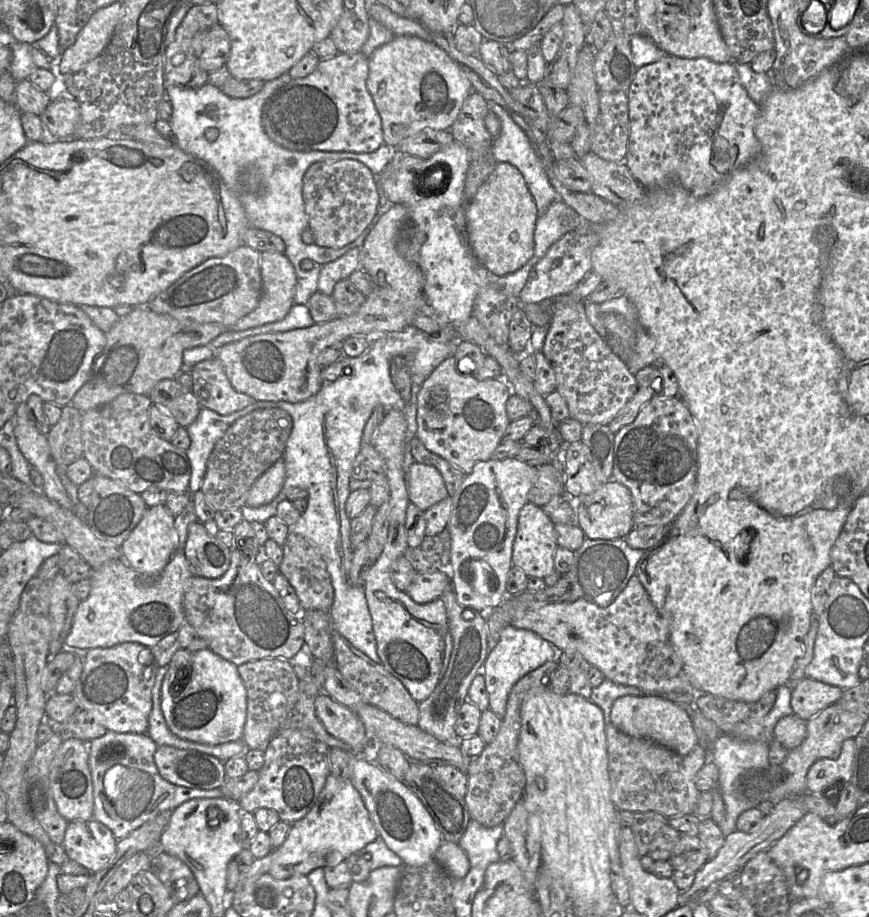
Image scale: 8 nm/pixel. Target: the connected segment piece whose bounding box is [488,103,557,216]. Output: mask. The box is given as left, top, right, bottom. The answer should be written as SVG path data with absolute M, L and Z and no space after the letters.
M488 103L488 110L492 111L501 122L500 134L493 139L491 144L491 152L495 161L497 163L509 163L520 171L535 202L538 216L540 214L543 215L557 198L557 194L548 179L543 162L535 152L525 132L513 121L511 115L504 108L496 103Z

